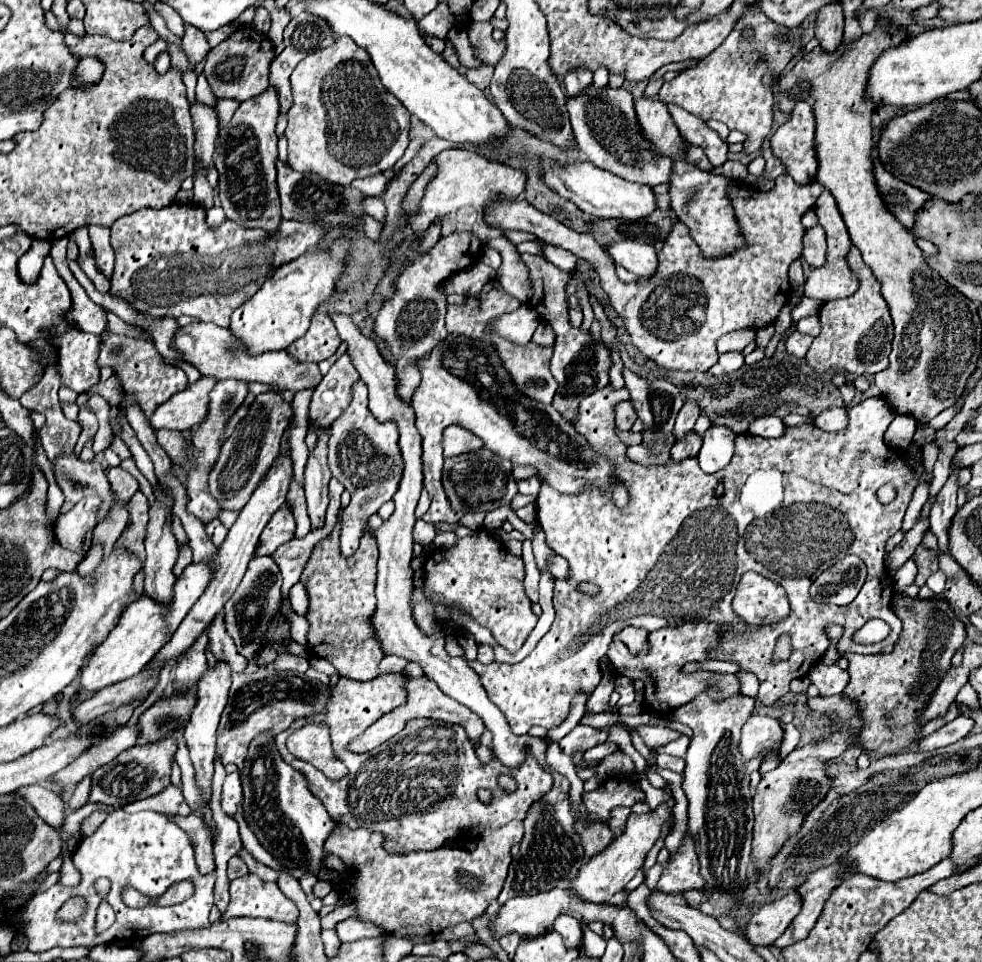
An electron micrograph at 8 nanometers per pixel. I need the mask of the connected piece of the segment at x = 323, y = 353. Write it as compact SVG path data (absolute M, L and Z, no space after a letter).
M316 311L306 335L296 339L290 347L286 347L286 351L300 363L320 363L332 357L340 343L342 339L334 323L326 317L326 313Z

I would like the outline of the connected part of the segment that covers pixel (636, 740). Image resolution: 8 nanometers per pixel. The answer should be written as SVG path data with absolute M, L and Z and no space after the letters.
M629 730L629 733L631 735L632 743L635 749L638 750L638 752L645 758L648 765L647 768L651 769L651 766L649 766L651 765L651 760L650 760L651 749L647 747L643 739L636 731Z

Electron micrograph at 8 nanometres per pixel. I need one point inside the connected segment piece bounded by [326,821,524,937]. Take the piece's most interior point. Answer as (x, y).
(422, 893)

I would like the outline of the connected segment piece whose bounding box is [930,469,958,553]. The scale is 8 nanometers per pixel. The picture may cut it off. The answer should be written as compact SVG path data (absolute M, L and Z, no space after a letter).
M952 469L948 483L940 491L940 499L932 505L932 511L930 511L930 531L938 537L940 553L948 553L948 531L950 531L952 519L958 511L958 507L956 507L956 491L958 491L956 473L958 471Z

